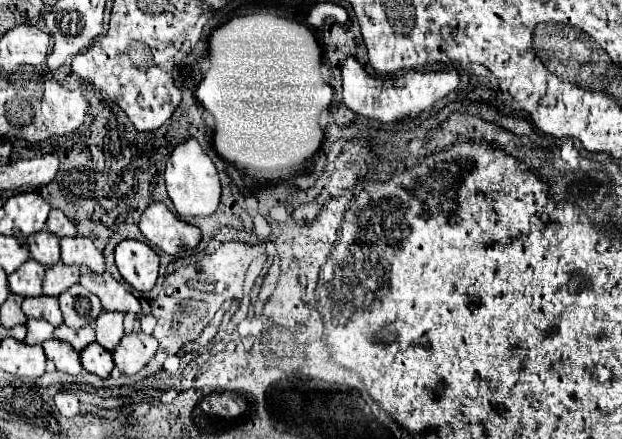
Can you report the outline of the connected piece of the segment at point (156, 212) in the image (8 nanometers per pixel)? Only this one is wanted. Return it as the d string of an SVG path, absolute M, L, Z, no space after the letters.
M152 203L140 217L140 231L148 243L160 247L168 255L176 255L180 247L196 247L200 243L198 227L180 221L164 203Z

